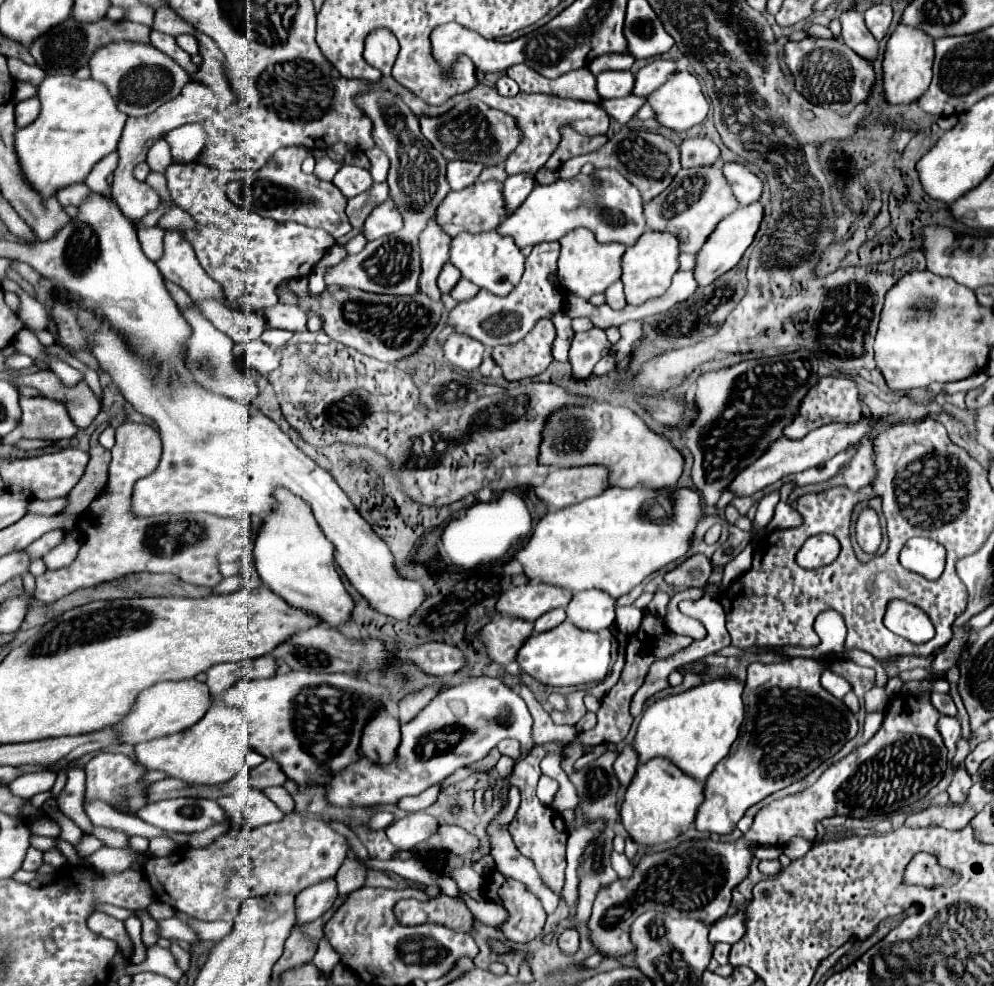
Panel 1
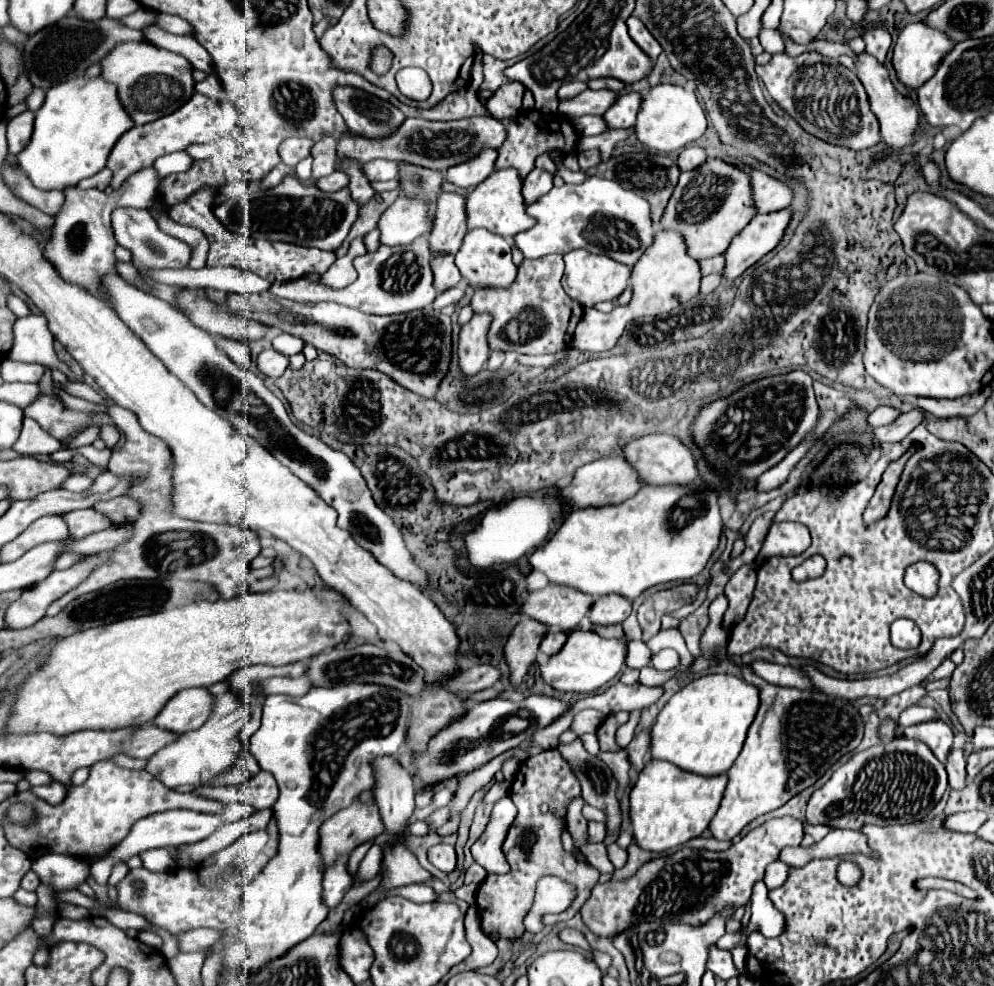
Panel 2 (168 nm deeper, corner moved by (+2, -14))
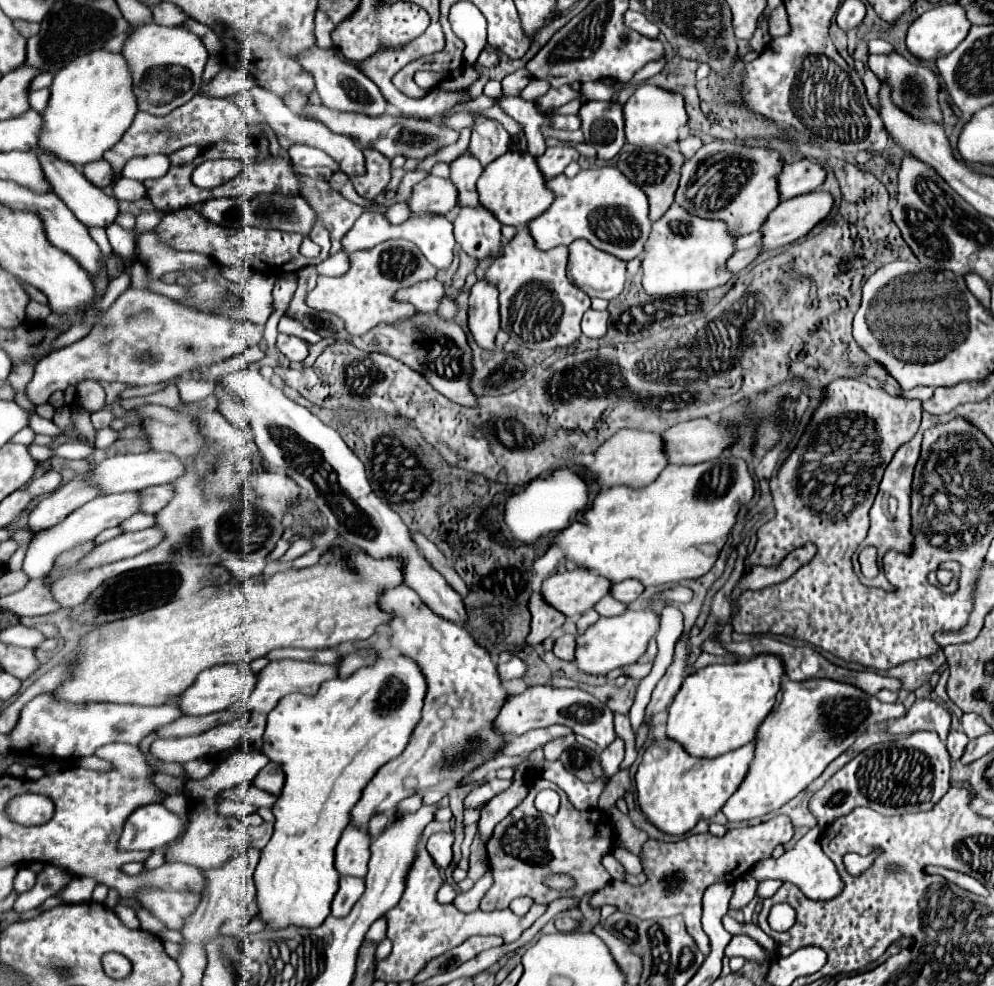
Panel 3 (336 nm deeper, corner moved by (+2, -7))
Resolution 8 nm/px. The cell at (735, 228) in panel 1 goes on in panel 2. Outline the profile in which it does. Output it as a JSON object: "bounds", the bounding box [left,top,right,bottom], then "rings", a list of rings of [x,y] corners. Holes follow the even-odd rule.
{"bounds":[721,210,791,282],"rings":[[[789,210],[753,216],[751,222],[731,240],[729,248],[723,252],[725,256],[725,266],[721,272],[723,282],[735,280],[759,258],[771,252],[779,244],[789,224],[789,216],[791,216]]]}

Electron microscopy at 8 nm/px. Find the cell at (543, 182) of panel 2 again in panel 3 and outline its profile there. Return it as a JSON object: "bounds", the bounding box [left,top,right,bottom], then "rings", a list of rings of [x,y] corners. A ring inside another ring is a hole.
{"bounds":[537,147,579,179],"rings":[[[547,147],[547,151],[537,159],[539,163],[539,169],[543,171],[545,179],[551,179],[559,173],[563,173],[563,169],[571,163],[571,161],[577,161],[579,159],[579,151],[575,147]]]}

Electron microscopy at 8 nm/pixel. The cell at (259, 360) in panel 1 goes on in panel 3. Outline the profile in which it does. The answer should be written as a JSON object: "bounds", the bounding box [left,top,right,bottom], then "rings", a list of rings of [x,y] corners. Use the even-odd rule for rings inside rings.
{"bounds":[277,333,307,361],"rings":[[[279,333],[277,337],[277,347],[279,351],[289,359],[289,361],[303,361],[307,357],[307,343],[299,337],[291,337],[291,335],[283,335]]]}

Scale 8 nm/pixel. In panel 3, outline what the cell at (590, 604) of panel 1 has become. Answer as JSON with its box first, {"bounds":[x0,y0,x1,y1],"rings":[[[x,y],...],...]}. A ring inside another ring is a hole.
{"bounds":[611,579,645,603],"rings":[[[625,579],[625,581],[615,583],[615,585],[611,587],[611,595],[613,595],[615,599],[623,601],[623,603],[631,603],[631,601],[635,601],[635,599],[643,593],[643,589],[645,589],[645,587],[641,585],[641,581]]]}

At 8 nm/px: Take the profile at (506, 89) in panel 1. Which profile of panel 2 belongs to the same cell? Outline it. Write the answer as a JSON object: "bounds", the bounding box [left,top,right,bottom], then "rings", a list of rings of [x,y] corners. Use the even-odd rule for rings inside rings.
{"bounds":[485,82,525,118],"rings":[[[507,82],[507,84],[499,86],[493,92],[493,96],[485,102],[487,110],[495,118],[507,118],[507,116],[515,116],[515,112],[523,112],[523,108],[521,108],[523,90],[525,88],[519,82]]]}

